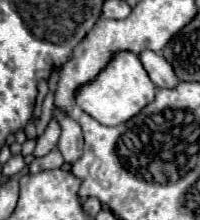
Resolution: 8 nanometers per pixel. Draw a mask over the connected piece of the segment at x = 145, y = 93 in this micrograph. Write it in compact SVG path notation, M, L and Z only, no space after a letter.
M117 50L107 66L89 82L81 84L75 92L75 104L93 116L103 126L117 126L121 122L127 122L133 118L133 114L139 114L141 108L145 108L149 102L153 102L157 88L149 80L145 68L141 66L137 54L127 50Z

